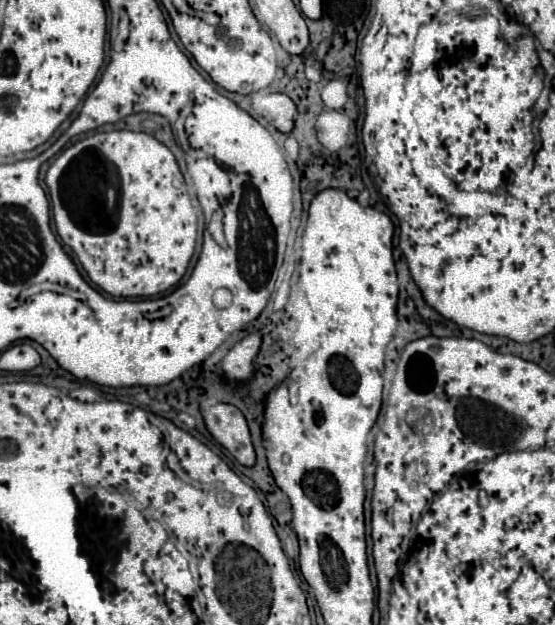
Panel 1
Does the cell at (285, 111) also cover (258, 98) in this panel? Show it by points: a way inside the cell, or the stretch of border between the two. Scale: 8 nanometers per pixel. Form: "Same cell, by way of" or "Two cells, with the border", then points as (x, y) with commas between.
Same cell, by way of (272, 108)

